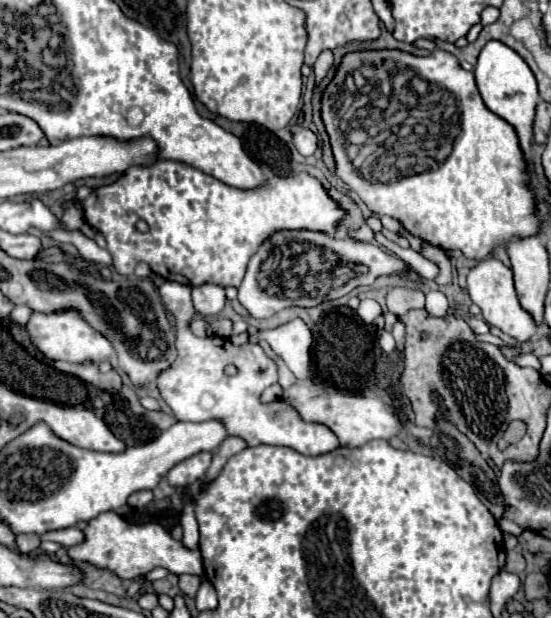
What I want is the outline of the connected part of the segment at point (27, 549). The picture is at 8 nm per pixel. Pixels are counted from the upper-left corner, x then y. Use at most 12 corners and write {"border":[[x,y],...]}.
{"border":[[17,535],[17,549],[25,555],[37,551],[37,535]]}

